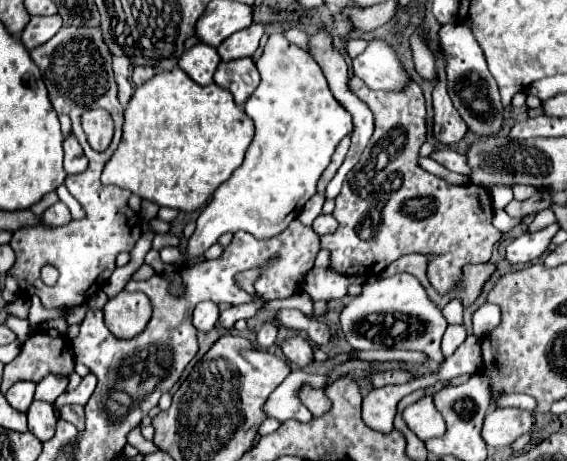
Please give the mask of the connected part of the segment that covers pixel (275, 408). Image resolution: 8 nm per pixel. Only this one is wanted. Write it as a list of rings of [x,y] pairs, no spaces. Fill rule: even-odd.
[[[309,367],[309,371],[301,371],[301,369],[293,369],[287,379],[269,395],[269,401],[265,401],[263,411],[267,417],[277,419],[277,421],[289,421],[289,419],[297,419],[297,421],[311,421],[313,415],[309,413],[307,407],[303,407],[301,399],[299,399],[299,387],[301,383],[313,381],[311,375],[321,375],[323,371],[317,371],[315,367]]]

